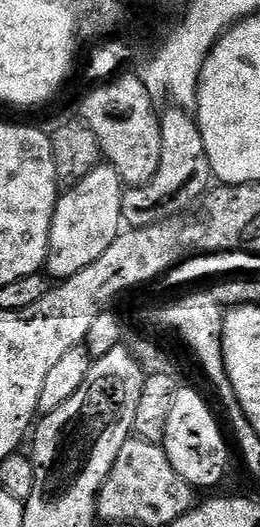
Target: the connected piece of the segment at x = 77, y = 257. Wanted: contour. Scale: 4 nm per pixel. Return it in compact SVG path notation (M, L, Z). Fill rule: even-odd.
M100 162L83 180L72 183L60 195L55 206L55 217L47 243L46 271L62 282L97 262L118 238L124 227L123 194L125 188L117 170L111 164Z

